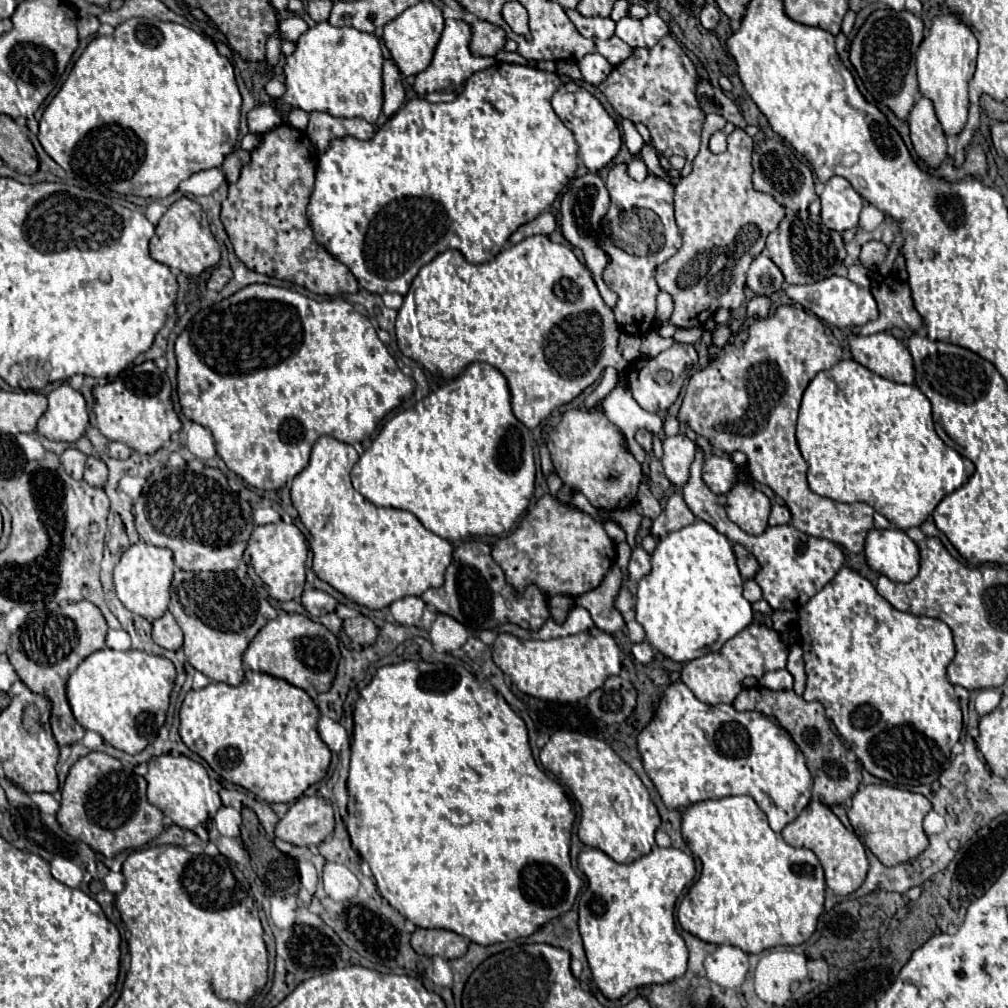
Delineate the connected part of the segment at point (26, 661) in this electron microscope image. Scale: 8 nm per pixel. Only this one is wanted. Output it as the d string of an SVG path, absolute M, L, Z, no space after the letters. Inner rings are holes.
M90 601L68 603L56 611L30 613L24 625L12 635L10 663L14 665L18 677L28 685L30 691L42 693L52 701L52 731L60 747L78 743L84 737L84 727L74 719L68 697L66 681L68 675L94 651L106 647L108 625L102 611Z

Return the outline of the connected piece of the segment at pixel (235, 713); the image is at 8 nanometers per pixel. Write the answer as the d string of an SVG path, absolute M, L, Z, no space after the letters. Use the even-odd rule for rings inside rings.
M246 671L244 681L236 687L210 683L204 689L188 691L180 709L180 737L226 781L248 789L262 801L292 803L312 783L322 781L330 765L330 749L318 735L318 719L318 707L306 691L272 675Z

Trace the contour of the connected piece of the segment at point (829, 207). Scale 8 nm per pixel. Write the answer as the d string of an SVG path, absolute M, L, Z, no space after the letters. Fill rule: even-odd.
M832 177L820 195L822 221L834 231L846 231L858 225L858 215L862 211L862 197L852 189L852 185L842 177Z

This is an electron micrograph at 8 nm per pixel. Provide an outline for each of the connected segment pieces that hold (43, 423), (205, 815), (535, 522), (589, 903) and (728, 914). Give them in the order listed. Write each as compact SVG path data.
M62 383L48 393L48 409L38 421L38 433L52 441L78 441L88 427L88 409L80 391Z
M160 755L160 757L154 757L148 763L148 767L150 767L146 775L148 801L156 805L180 829L194 831L198 825L204 825L208 819L212 819L216 811L222 807L218 793L212 791L208 771L198 761L192 761L190 757L184 757L184 755L178 755L178 757Z
M566 485L558 491L556 497L546 493L526 513L526 517L522 519L522 523L518 525L518 529L514 533L498 539L492 545L492 559L502 567L504 575L506 575L506 583L510 583L510 587L514 591L522 593L528 585L536 585L546 595L546 599L550 599L554 595L578 597L578 595L584 595L584 593L596 589L602 583L604 575L614 565L614 561L616 561L616 543L606 535L604 527L598 521L594 521L588 513L580 511L572 503L574 493L576 493L576 489L566 487Z
M652 847L652 851L632 863L616 863L600 849L584 849L578 855L578 869L586 875L588 887L578 901L578 929L584 941L588 965L592 969L594 983L606 999L620 999L630 989L644 985L662 985L674 981L686 973L688 947L674 923L674 905L678 895L696 875L694 859L676 847Z
M752 797L688 805L682 811L682 835L702 861L702 875L678 907L678 921L686 931L708 943L736 945L746 953L808 941L824 909L822 865L810 849L796 849L774 833Z

